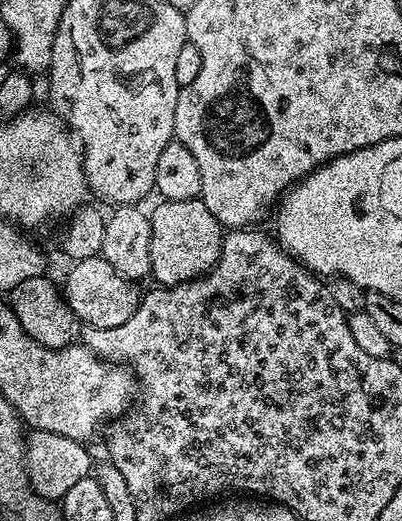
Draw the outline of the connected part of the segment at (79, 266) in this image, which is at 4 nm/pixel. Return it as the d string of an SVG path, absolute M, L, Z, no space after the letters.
M105 258L79 259L70 266L65 286L63 282L63 293L78 323L95 328L119 328L119 324L135 316L143 297L142 291L137 291L138 287L129 278L119 276Z

